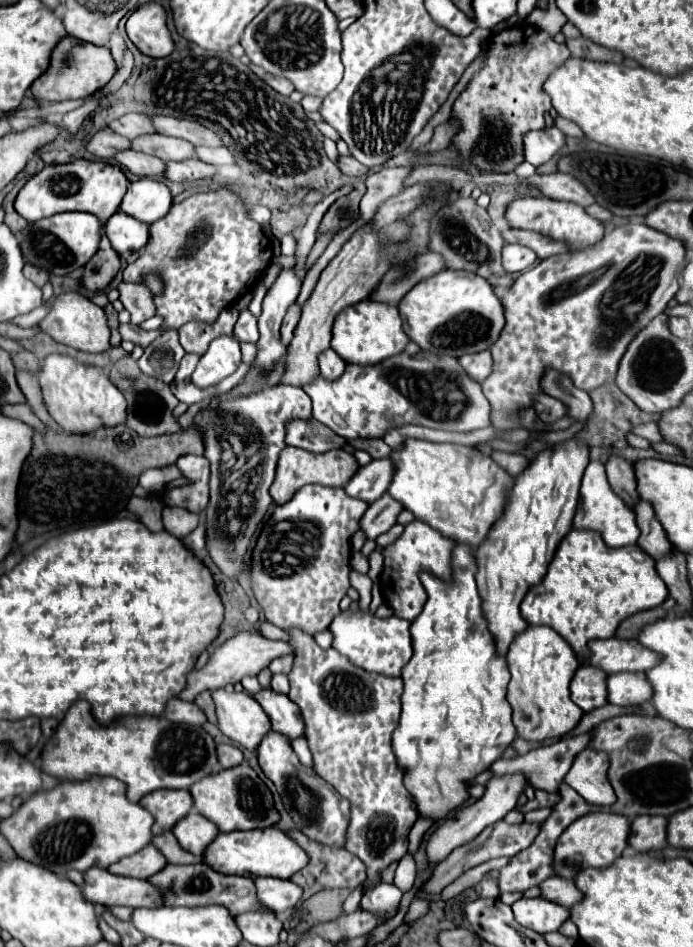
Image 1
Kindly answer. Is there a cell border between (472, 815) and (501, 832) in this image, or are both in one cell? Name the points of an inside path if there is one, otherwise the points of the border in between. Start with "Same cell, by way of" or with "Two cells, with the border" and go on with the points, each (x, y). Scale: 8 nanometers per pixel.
Two cells, with the border (437, 864), (446, 860), (446, 857), (449, 857), (449, 854), (454, 849), (475, 840), (488, 825), (493, 825), (504, 819)

